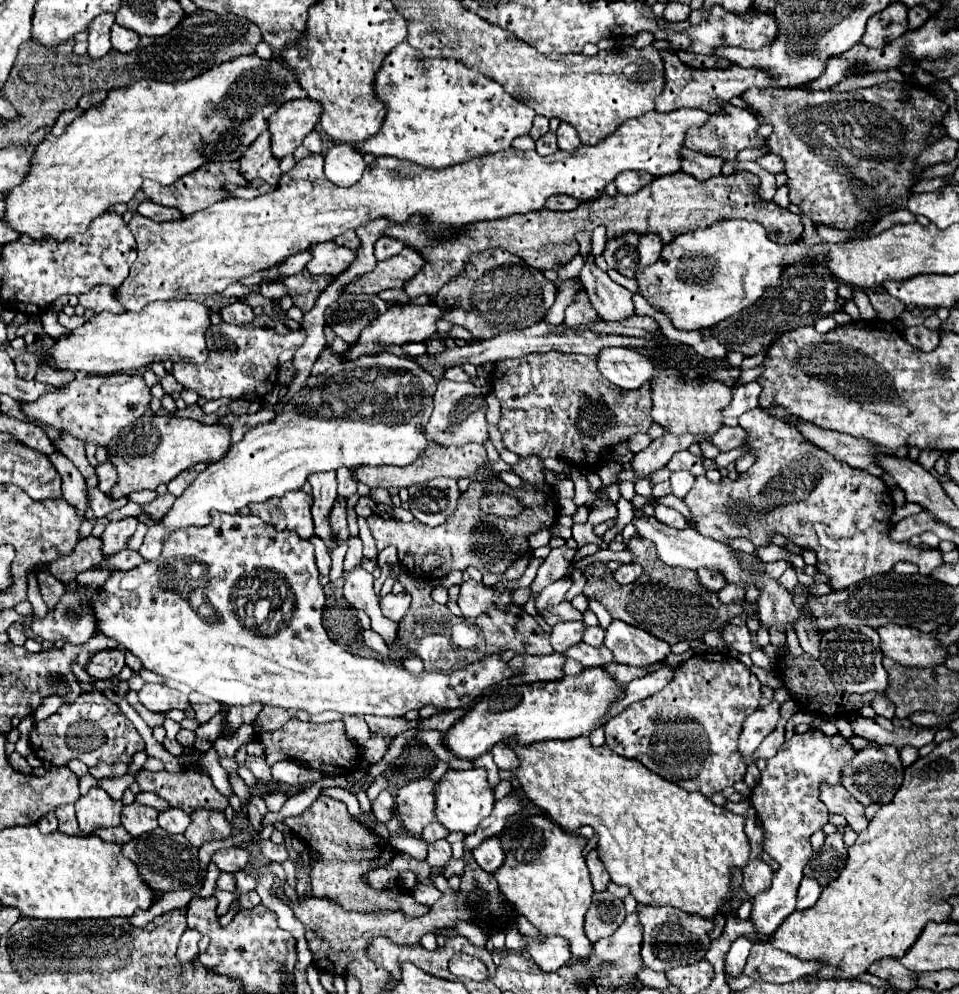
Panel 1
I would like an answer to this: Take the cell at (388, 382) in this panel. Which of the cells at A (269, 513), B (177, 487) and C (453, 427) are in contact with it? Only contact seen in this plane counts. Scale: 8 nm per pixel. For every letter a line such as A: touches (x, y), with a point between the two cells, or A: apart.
A: touches (278, 496)
B: touches (192, 482)
C: touches (430, 414)

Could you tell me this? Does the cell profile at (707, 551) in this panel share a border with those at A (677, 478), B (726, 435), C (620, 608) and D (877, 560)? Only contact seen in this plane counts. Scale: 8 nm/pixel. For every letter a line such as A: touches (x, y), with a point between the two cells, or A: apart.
A: apart
B: apart
C: touches (661, 559)
D: touches (707, 535)

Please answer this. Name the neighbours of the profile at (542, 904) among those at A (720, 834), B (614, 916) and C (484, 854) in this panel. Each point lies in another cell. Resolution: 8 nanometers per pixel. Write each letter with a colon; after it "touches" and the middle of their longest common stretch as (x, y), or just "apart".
A: touches (560, 826)
B: touches (584, 920)
C: touches (504, 854)

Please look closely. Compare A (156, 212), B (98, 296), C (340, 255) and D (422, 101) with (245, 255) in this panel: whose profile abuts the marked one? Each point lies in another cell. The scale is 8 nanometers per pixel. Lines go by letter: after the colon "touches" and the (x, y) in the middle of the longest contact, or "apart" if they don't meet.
A: touches (157, 221)
B: touches (119, 301)
C: touches (321, 242)
D: touches (441, 167)

